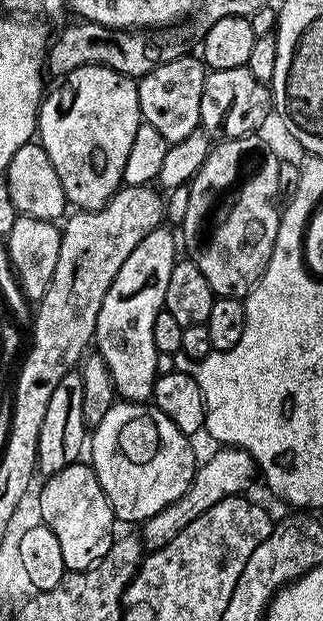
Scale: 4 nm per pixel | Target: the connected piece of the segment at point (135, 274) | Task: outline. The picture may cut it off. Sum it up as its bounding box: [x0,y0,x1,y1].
[95,226,179,402]

